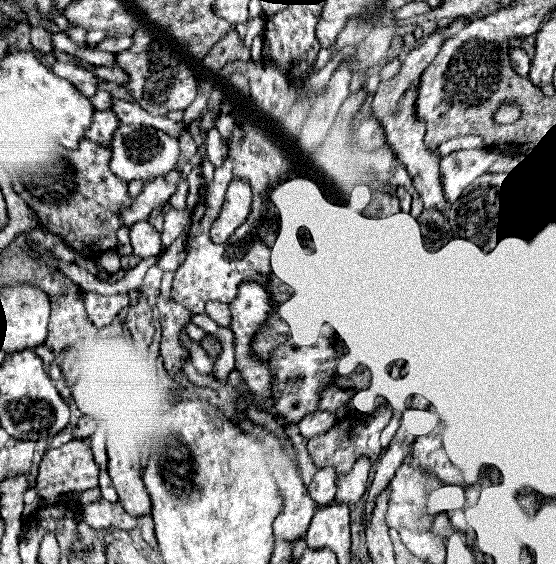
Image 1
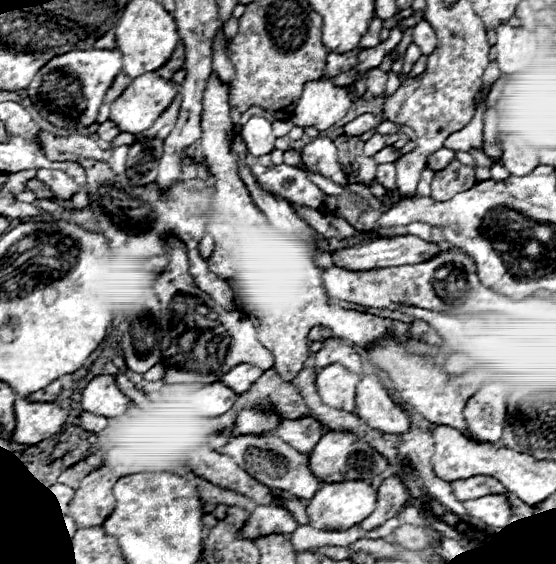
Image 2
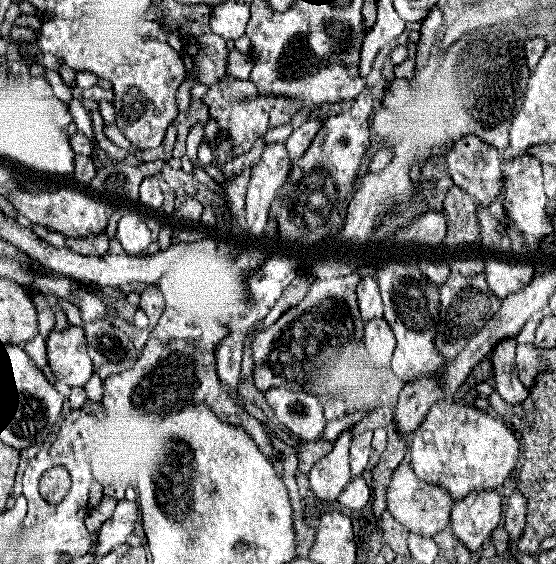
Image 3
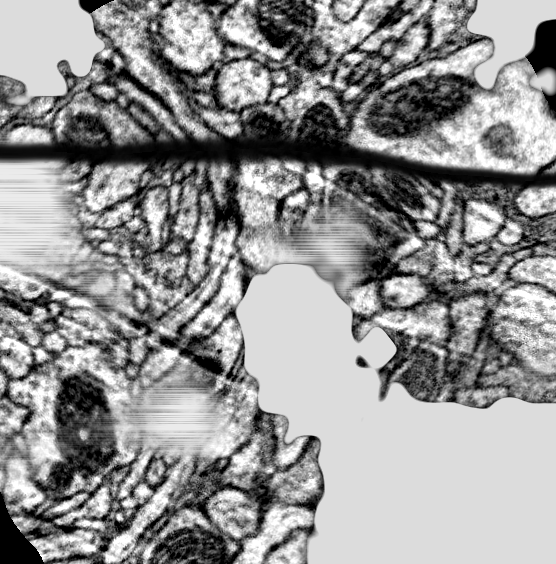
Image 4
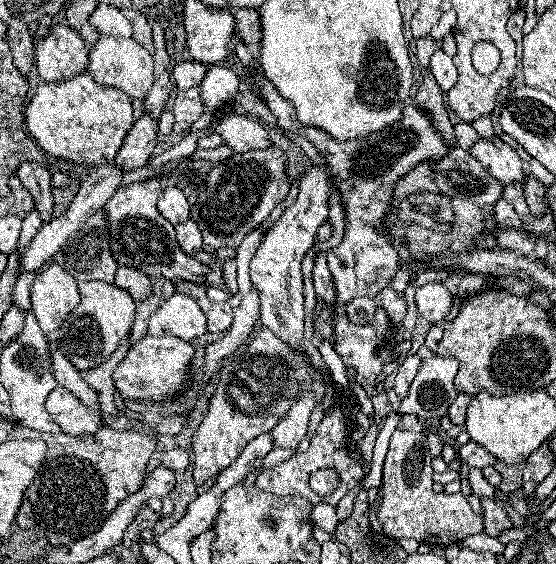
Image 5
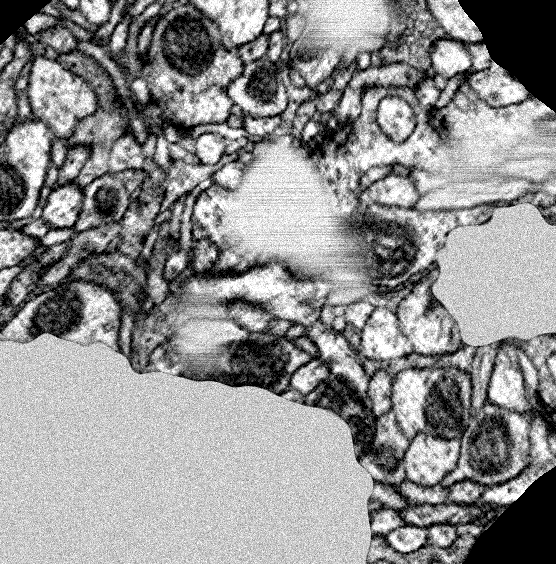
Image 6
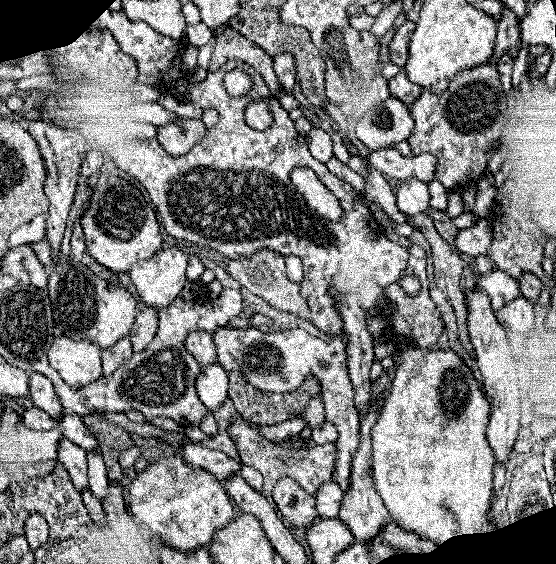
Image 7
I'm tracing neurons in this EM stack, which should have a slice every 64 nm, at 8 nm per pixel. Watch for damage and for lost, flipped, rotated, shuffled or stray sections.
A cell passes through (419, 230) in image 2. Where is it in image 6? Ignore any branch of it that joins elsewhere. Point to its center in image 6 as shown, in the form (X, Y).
(426, 183)

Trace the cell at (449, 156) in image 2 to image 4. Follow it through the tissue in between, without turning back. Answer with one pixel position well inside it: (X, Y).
(80, 300)

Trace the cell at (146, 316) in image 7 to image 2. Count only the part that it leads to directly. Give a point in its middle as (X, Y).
(301, 432)

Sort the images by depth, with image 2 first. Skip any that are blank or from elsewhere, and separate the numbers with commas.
2, 4, 3, 5, 6, 1, 7

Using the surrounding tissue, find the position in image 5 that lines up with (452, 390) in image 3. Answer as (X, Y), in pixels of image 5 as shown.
(94, 173)

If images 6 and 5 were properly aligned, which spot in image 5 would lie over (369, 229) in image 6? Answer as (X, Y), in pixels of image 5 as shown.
(282, 393)

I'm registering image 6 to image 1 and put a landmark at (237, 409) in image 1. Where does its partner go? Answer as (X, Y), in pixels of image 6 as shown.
(131, 328)

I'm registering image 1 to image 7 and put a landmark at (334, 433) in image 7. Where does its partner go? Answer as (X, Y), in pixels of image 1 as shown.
(302, 428)

